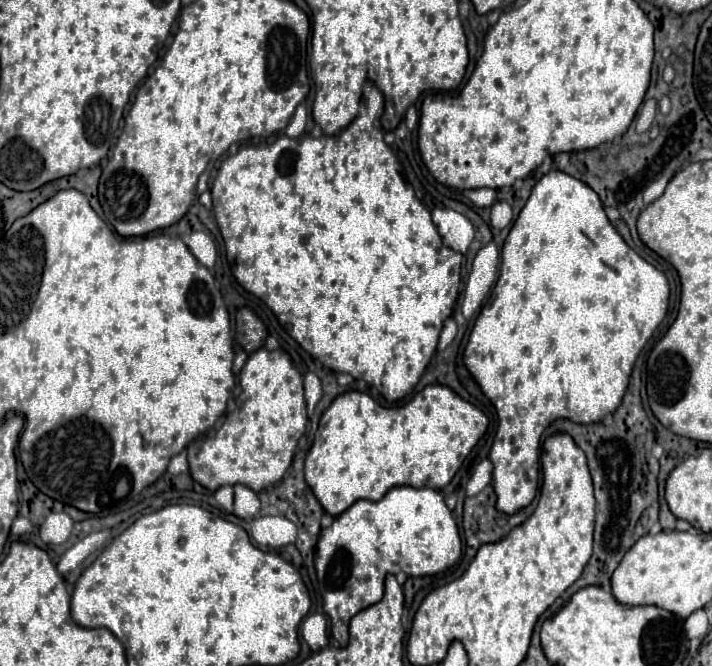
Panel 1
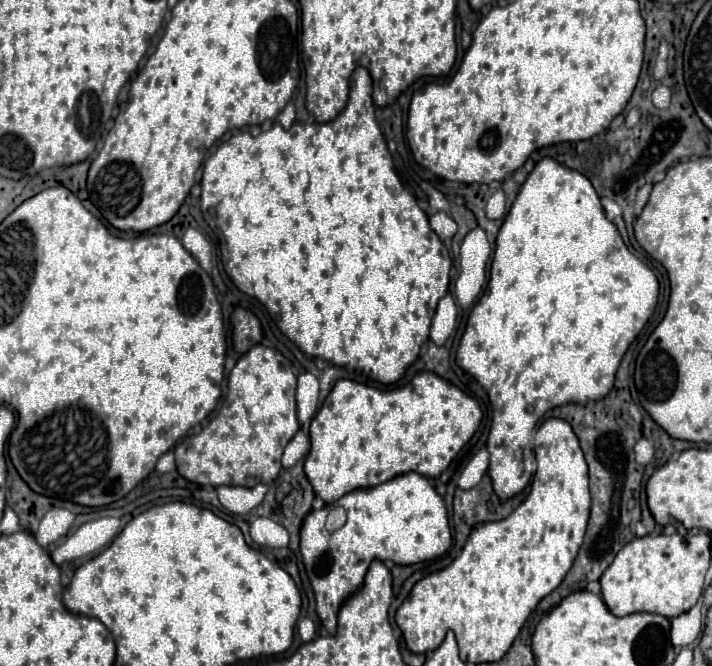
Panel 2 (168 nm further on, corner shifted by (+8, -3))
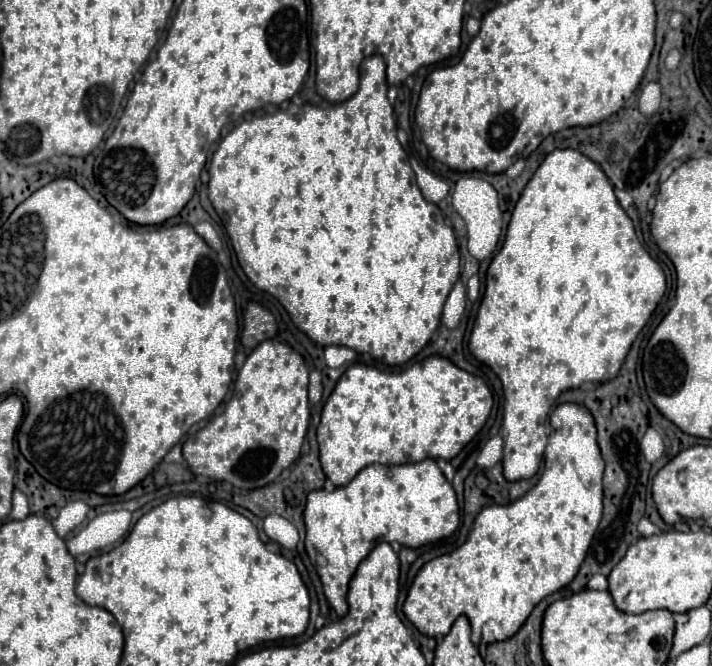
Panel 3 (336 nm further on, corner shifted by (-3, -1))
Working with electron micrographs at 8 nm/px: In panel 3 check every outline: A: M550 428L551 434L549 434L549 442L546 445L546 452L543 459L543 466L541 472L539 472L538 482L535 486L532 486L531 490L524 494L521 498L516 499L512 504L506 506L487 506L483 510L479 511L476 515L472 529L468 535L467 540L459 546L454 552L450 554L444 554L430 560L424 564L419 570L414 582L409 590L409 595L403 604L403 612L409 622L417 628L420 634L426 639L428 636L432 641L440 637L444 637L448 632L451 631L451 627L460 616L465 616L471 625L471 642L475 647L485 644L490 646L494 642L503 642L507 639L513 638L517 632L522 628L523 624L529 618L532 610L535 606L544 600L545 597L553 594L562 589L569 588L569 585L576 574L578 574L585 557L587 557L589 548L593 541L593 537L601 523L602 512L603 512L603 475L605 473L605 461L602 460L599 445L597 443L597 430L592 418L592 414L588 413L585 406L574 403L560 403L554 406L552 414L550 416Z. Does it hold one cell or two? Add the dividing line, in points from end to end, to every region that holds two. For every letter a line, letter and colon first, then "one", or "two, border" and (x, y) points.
A: one

